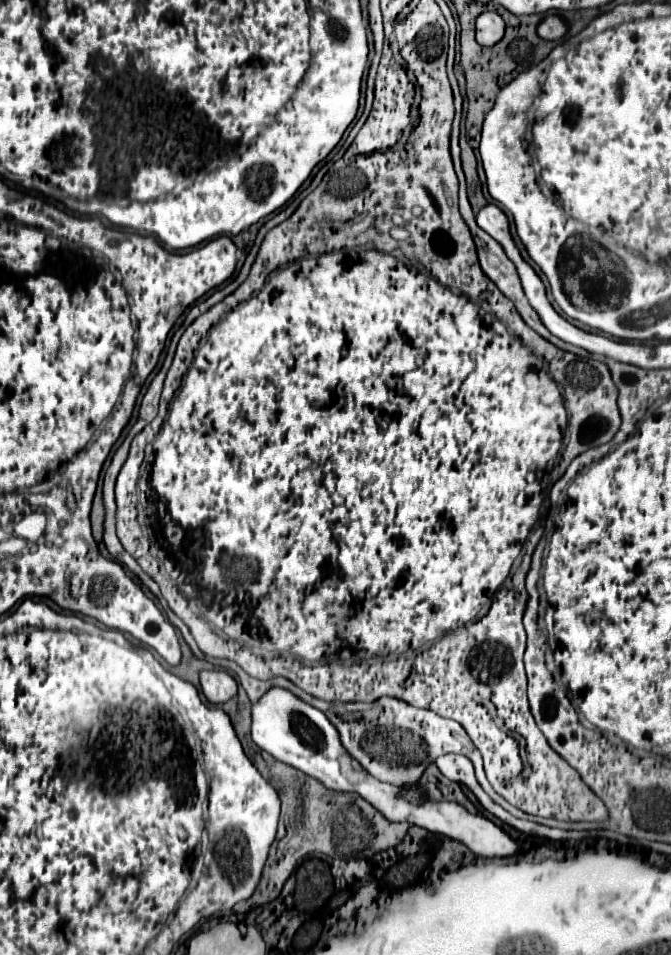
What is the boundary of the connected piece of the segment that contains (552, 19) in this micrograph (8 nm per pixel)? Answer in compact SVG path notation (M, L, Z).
M547 16L539 24L539 36L543 40L561 40L565 34L567 34L567 26L559 16Z

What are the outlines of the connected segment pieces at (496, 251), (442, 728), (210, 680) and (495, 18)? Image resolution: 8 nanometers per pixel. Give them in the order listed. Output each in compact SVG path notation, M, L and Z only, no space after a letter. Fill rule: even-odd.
M461 182L461 208L459 208L459 210L461 210L461 216L465 218L471 234L473 234L473 240L475 240L475 246L477 246L477 254L479 254L479 262L481 262L483 272L497 284L497 288L499 288L507 298L511 298L511 300L515 302L521 318L523 318L537 334L543 334L543 332L545 332L545 326L543 326L543 322L539 320L539 314L537 314L537 312L531 308L531 304L527 302L527 296L525 296L525 292L523 292L523 288L521 288L521 280L519 280L519 274L517 274L517 270L515 270L515 264L505 256L503 248L499 248L499 242L491 240L491 236L487 236L485 232L479 232L479 226L475 224L475 214L473 214L473 210L471 210L469 200L467 200L465 182Z
M275 678L275 686L285 688L289 692L293 692L297 698L301 698L303 702L315 706L317 710L325 712L325 716L331 720L331 724L337 728L341 742L345 746L345 750L377 780L381 782L389 782L395 786L409 786L419 782L419 778L425 772L425 766L435 762L439 756L443 754L463 754L467 756L473 766L475 766L475 774L479 784L483 786L483 790L495 800L497 804L502 806L509 813L521 819L528 819L549 827L561 828L566 830L579 830L579 822L564 822L554 818L542 818L540 816L530 815L517 807L509 804L502 796L497 794L491 784L485 778L483 772L483 760L481 760L481 752L475 748L475 744L471 742L471 738L467 736L467 732L463 730L461 724L449 720L449 718L441 718L431 710L419 710L413 708L411 704L407 706L403 700L397 698L381 698L373 704L363 704L363 702L353 702L353 704L345 704L345 702L323 702L319 698L313 698L309 694L305 694L301 688L297 688L295 684L291 684L289 680L283 678Z
M203 670L201 688L211 704L223 704L237 694L237 682L223 670Z
M483 12L477 18L475 40L481 46L495 46L505 34L505 22L497 12Z

